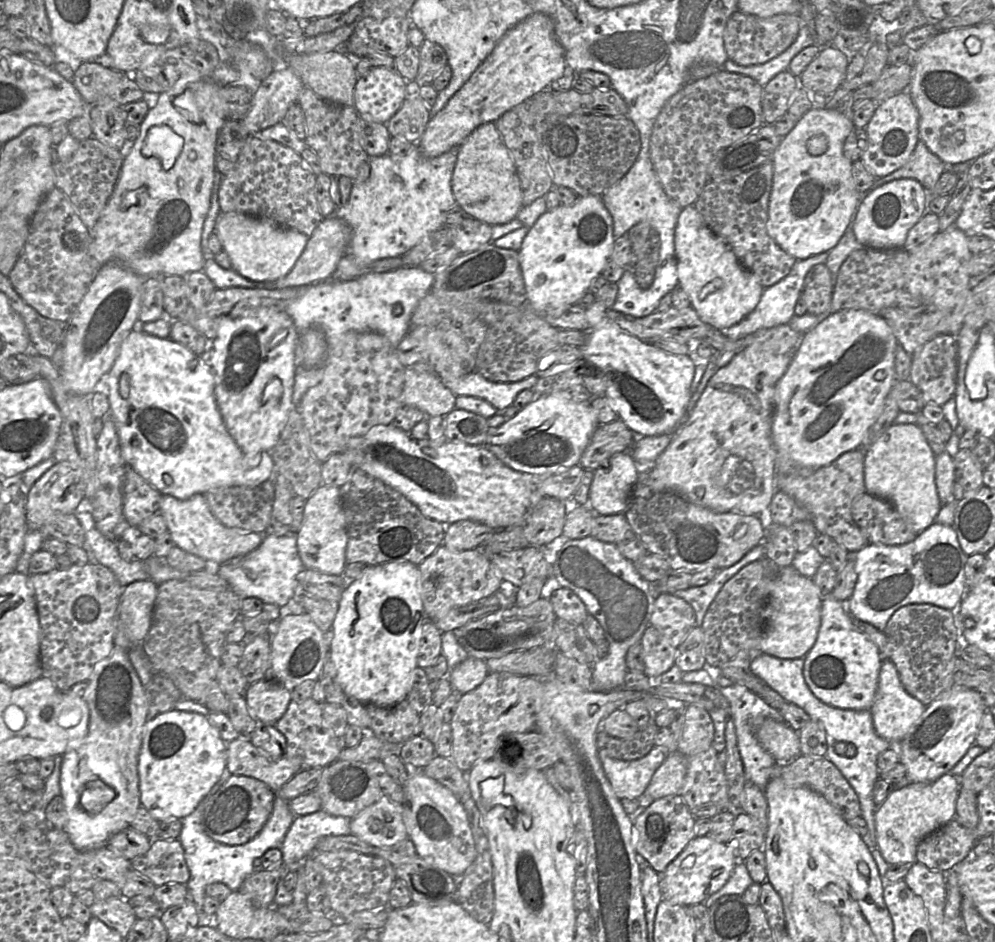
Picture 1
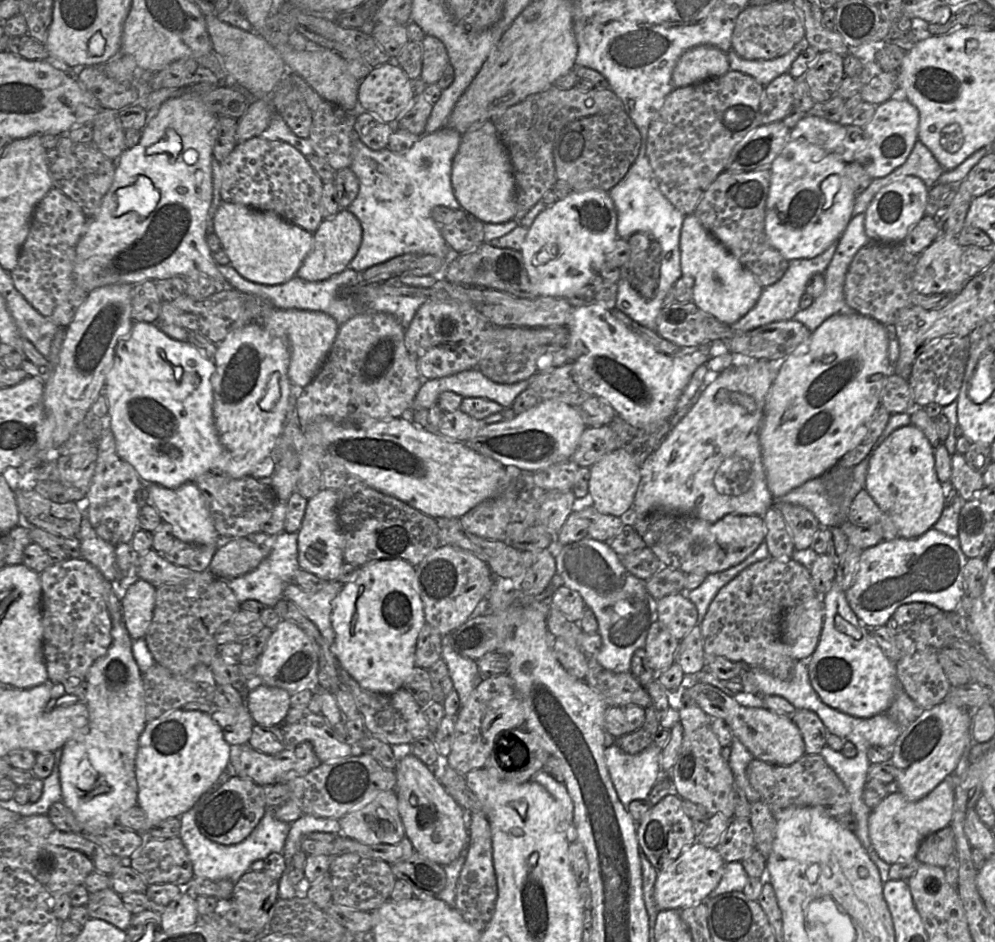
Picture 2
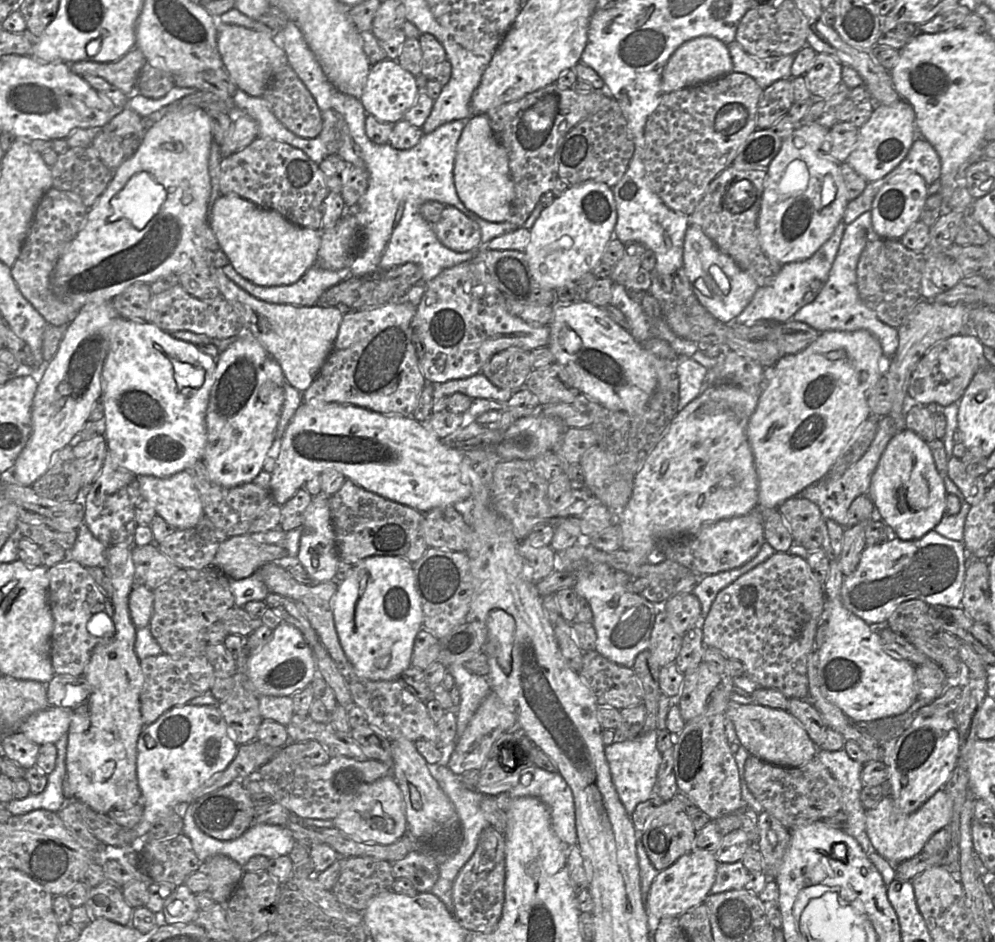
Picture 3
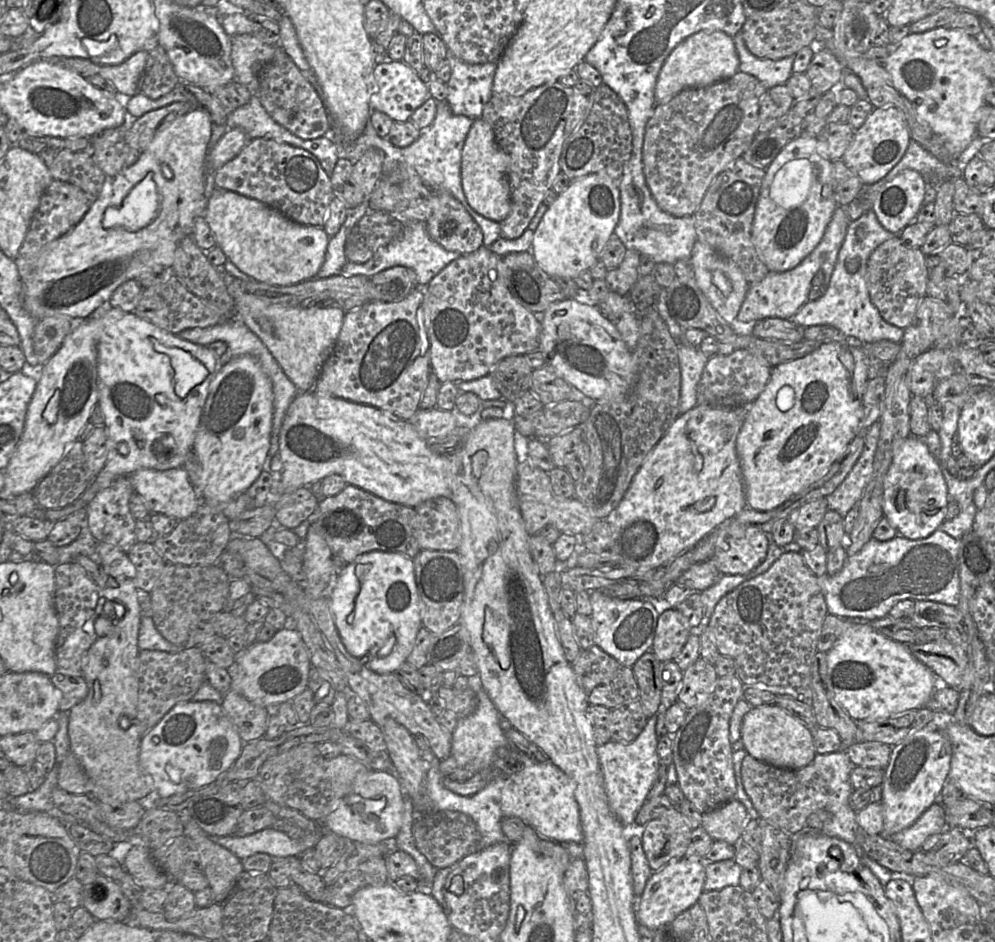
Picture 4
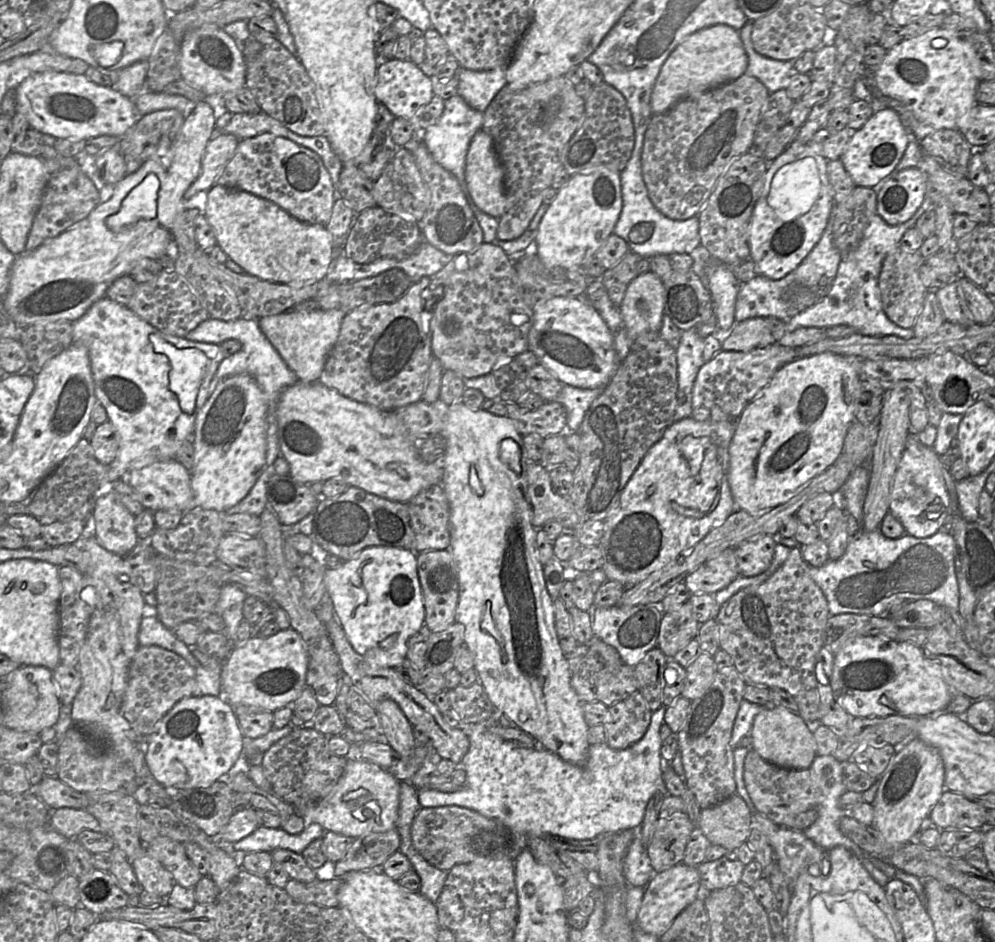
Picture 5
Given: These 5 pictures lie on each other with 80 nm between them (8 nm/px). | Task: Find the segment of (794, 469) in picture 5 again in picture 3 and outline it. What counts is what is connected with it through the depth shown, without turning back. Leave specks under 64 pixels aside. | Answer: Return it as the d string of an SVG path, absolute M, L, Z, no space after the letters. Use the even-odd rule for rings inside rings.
M863 329L820 332L807 348L796 354L784 355L776 362L746 427L759 481L760 509L777 509L787 499L799 495L805 488L826 477L870 417L869 394L888 369L889 359L883 354L879 340Z

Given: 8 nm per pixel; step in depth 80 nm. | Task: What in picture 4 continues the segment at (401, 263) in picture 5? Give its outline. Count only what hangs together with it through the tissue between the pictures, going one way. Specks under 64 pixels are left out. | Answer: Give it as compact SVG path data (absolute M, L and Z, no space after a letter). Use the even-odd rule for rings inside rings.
M405 221L401 234L389 244L380 247L375 254L365 263L354 263L362 266L369 265L394 265L411 268L417 275L418 285L427 286L428 283L451 261L462 256L459 252L448 251L434 241L428 234L426 222Z

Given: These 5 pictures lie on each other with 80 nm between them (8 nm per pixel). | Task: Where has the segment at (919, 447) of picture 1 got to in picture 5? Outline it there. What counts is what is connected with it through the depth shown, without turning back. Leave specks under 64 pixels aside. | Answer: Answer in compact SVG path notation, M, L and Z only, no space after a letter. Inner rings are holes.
M903 451L890 493L889 512L902 523L906 534L916 538L934 535L950 514L950 497L943 478L924 456Z

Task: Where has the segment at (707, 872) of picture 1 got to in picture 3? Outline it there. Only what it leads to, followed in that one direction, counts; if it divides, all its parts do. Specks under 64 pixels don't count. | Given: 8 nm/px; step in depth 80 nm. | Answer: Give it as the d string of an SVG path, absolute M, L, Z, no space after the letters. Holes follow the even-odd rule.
M691 850L670 867L657 873L649 890L646 910L648 915L659 920L664 917L679 917L704 903L715 882L718 862L712 852Z

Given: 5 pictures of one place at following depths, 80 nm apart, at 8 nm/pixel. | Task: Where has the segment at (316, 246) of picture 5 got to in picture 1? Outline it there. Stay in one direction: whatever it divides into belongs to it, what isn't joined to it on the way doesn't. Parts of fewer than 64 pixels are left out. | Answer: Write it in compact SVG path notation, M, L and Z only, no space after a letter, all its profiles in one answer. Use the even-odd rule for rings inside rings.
M220 212L214 232L231 260L232 269L254 282L272 282L289 273L309 239L304 233L282 226L269 218L239 212Z

